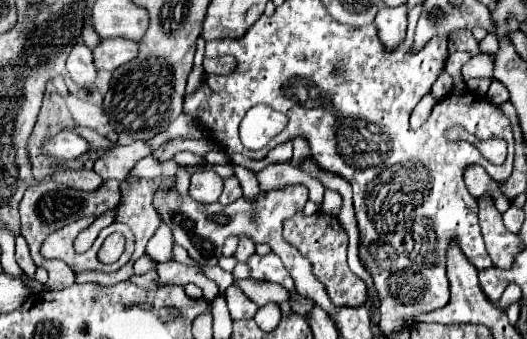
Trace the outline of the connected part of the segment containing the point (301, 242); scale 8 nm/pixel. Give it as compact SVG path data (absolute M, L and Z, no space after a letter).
M297 213L283 225L283 237L313 265L313 275L325 285L327 295L335 305L361 305L365 301L365 281L351 273L347 265L347 233L341 229L337 217L325 213L303 215Z

